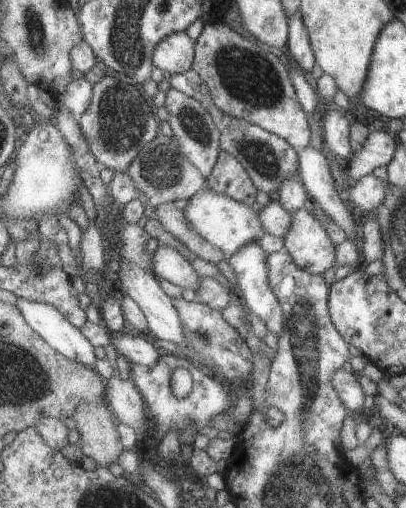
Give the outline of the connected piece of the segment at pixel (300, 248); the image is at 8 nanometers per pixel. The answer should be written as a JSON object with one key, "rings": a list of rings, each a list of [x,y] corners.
{"rings":[[[303,206],[290,216],[289,229],[282,237],[284,251],[298,268],[311,275],[322,274],[334,265],[334,245],[323,226]]]}

